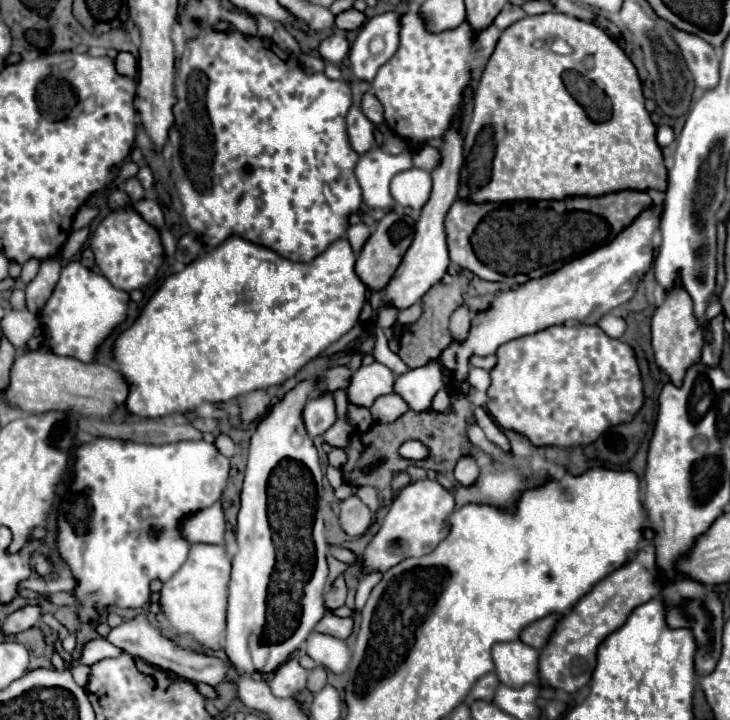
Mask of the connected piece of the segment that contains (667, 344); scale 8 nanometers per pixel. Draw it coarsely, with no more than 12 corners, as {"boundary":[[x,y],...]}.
{"boundary":[[677,284],[655,310],[655,362],[671,384],[701,360],[703,330]]}

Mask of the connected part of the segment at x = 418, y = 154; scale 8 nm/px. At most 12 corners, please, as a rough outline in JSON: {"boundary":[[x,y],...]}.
{"boundary":[[421,146],[413,152],[415,168],[431,172],[439,164],[439,150]]}

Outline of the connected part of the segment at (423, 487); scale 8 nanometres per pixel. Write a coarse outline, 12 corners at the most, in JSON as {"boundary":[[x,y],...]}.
{"boundary":[[437,480],[403,488],[359,564],[387,572],[449,534]]}

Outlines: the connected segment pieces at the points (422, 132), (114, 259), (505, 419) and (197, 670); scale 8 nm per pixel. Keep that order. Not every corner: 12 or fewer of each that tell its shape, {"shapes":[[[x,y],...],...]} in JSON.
{"shapes":[[[417,10],[373,90],[415,144],[459,116],[497,40],[467,22],[431,34]],[[135,210],[109,212],[89,246],[125,292],[163,264],[159,232]],[[553,326],[495,352],[487,410],[533,446],[631,422],[633,348]],[[145,616],[113,628],[113,646],[191,682],[217,686],[225,664],[179,648]]]}

